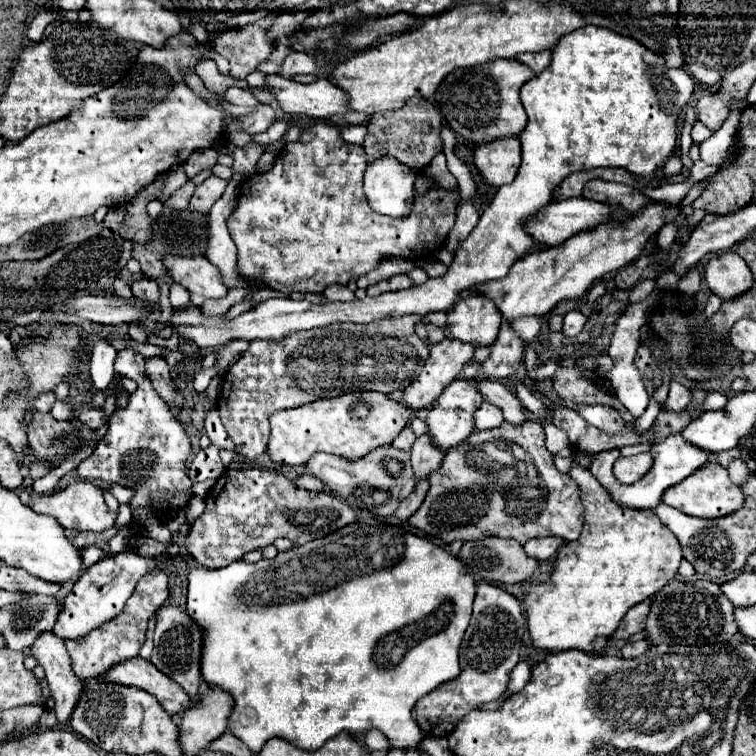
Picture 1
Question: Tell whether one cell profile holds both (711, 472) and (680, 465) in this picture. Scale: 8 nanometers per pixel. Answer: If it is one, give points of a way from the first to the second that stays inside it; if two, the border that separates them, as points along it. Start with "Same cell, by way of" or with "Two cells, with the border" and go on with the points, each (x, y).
Two cells, with the border (661, 502), (664, 493), (670, 487), (681, 483), (686, 477), (692, 475), (694, 471), (711, 462), (712, 459)

